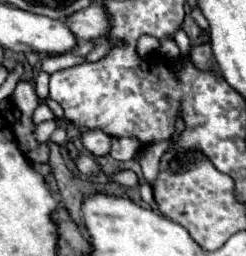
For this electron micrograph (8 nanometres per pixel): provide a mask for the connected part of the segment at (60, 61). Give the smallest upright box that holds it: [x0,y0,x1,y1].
[42,52,84,74]

